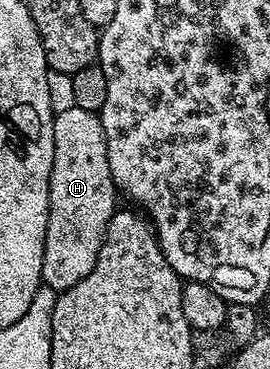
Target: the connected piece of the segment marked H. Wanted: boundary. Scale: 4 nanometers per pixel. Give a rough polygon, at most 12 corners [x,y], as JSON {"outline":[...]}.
{"outline":[[98,113],[54,115],[41,278],[91,274],[119,193]]}

